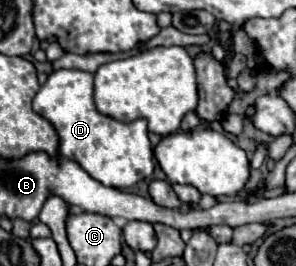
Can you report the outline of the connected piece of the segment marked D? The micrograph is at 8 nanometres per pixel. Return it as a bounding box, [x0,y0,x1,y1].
[33,70,153,188]

